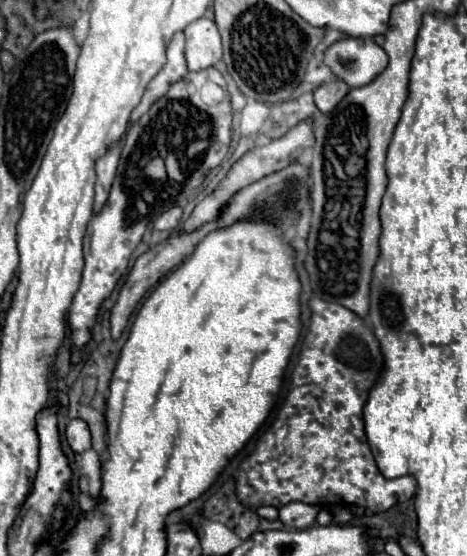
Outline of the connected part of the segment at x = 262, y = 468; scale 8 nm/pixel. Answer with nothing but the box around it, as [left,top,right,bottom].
[235,297,417,513]

